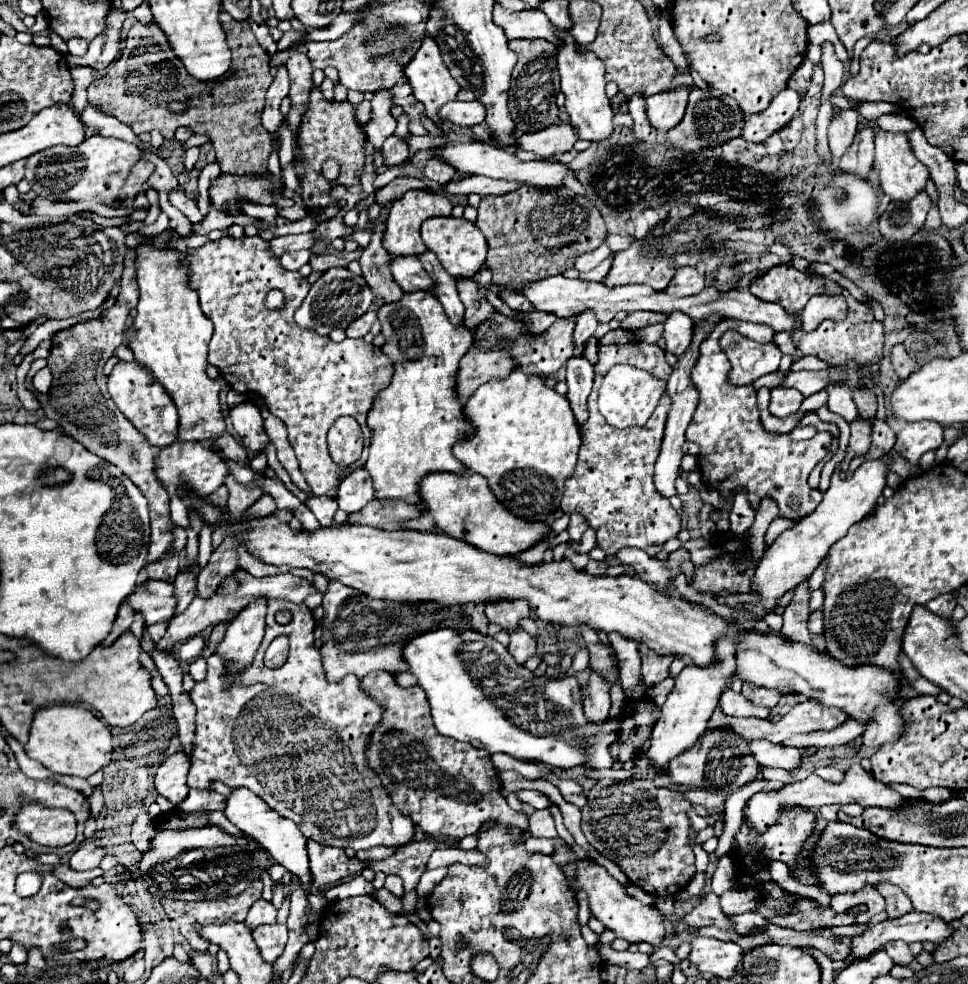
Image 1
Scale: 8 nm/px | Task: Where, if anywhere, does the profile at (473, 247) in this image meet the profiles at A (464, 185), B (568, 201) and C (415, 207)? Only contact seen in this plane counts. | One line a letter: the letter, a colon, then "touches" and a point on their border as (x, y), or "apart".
A: apart
B: touches (485, 240)
C: touches (421, 225)

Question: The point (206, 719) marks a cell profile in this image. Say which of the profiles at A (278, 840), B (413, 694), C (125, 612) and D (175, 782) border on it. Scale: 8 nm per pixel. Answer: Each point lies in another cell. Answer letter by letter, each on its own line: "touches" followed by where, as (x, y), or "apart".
A: touches (272, 809)
B: touches (372, 728)
C: apart
D: touches (187, 773)

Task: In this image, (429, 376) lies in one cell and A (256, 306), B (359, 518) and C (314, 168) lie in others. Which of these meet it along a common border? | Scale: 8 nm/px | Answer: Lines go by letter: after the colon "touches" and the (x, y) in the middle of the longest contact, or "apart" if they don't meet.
A: touches (382, 386)
B: touches (400, 499)
C: apart

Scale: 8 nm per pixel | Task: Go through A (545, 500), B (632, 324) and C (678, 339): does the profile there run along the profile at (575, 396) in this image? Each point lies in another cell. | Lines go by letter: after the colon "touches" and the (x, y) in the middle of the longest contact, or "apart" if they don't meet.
A: touches (571, 409)
B: apart
C: apart

